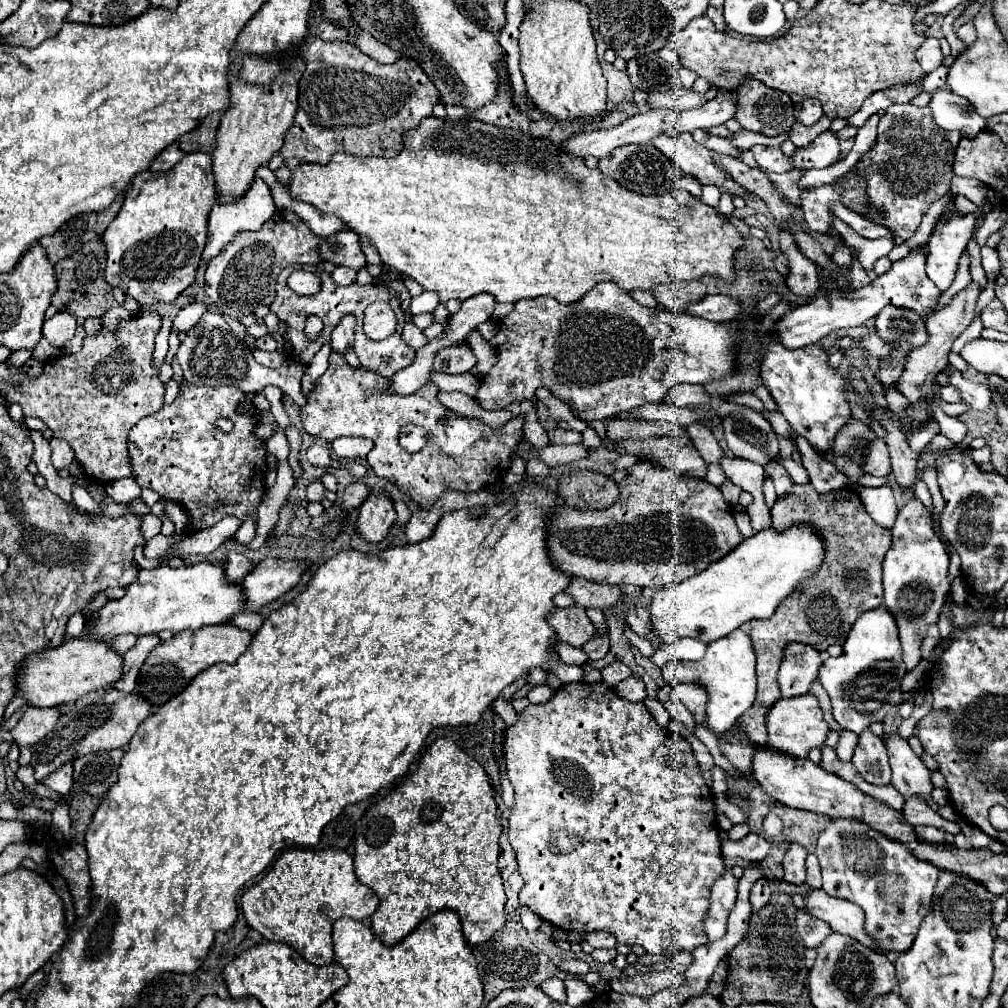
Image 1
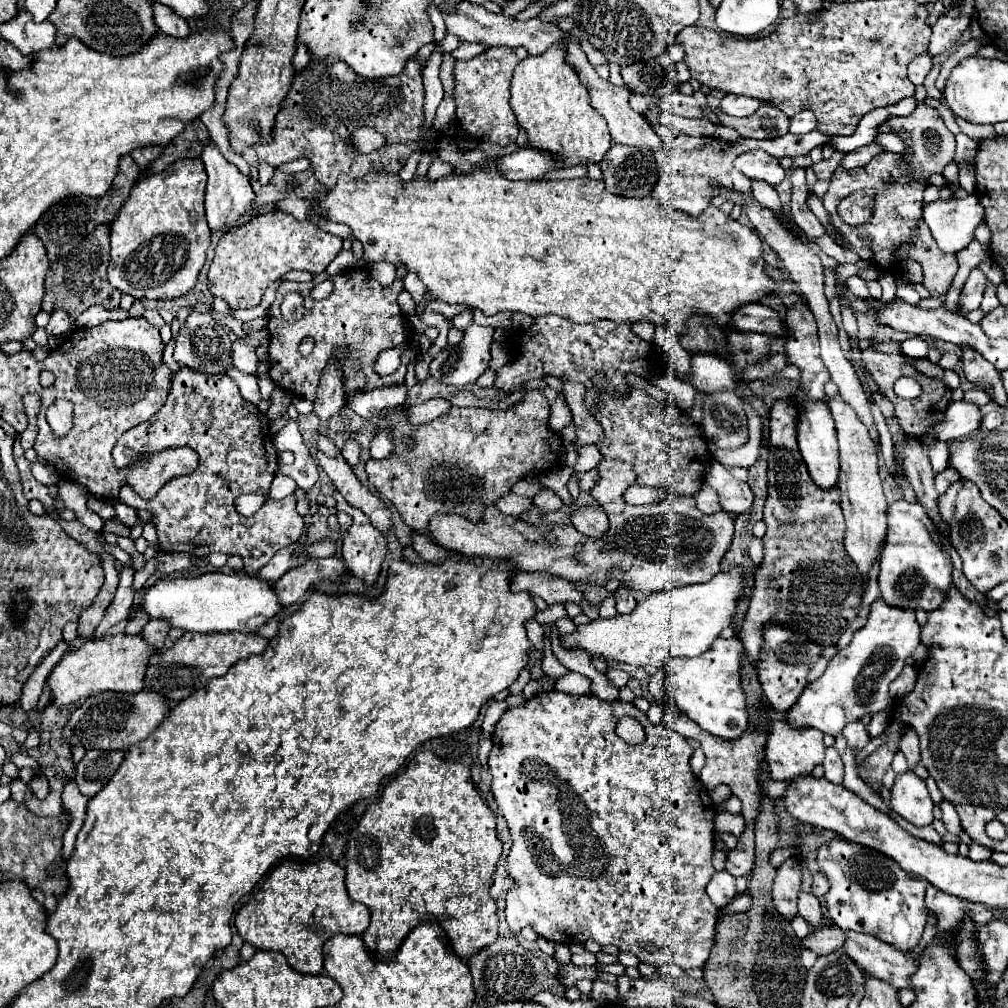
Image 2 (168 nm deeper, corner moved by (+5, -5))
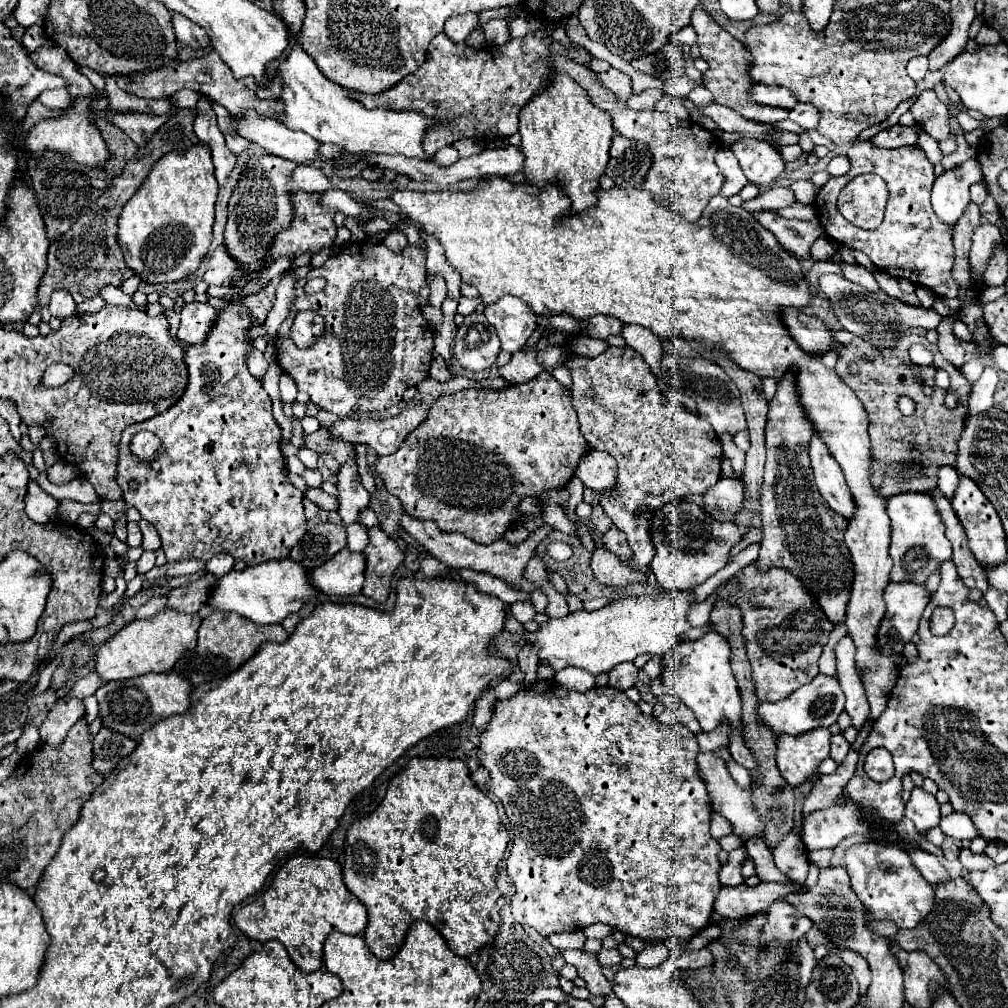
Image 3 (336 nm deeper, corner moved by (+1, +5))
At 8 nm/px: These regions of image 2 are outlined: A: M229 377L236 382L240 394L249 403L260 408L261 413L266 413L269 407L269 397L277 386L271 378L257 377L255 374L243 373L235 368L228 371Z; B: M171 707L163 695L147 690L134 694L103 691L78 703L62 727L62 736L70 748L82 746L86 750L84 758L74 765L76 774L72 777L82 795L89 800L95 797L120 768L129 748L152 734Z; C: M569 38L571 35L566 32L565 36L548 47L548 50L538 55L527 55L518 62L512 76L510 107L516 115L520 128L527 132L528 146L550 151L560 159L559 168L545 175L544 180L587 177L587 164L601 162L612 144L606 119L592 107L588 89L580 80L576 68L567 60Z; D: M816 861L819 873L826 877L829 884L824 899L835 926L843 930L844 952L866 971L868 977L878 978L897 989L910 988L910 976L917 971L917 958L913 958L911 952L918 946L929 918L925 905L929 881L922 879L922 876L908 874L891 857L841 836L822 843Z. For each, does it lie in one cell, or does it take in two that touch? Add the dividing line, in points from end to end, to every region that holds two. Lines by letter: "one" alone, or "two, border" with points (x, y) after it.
A: two, border (257, 377), (259, 396), (268, 400)
B: two, border (86, 750), (90, 748), (104, 750), (119, 749), (126, 752)
C: two, border (586, 166), (583, 164), (572, 164), (559, 168)
D: two, border (843, 930), (848, 928), (872, 934), (876, 938), (910, 954)

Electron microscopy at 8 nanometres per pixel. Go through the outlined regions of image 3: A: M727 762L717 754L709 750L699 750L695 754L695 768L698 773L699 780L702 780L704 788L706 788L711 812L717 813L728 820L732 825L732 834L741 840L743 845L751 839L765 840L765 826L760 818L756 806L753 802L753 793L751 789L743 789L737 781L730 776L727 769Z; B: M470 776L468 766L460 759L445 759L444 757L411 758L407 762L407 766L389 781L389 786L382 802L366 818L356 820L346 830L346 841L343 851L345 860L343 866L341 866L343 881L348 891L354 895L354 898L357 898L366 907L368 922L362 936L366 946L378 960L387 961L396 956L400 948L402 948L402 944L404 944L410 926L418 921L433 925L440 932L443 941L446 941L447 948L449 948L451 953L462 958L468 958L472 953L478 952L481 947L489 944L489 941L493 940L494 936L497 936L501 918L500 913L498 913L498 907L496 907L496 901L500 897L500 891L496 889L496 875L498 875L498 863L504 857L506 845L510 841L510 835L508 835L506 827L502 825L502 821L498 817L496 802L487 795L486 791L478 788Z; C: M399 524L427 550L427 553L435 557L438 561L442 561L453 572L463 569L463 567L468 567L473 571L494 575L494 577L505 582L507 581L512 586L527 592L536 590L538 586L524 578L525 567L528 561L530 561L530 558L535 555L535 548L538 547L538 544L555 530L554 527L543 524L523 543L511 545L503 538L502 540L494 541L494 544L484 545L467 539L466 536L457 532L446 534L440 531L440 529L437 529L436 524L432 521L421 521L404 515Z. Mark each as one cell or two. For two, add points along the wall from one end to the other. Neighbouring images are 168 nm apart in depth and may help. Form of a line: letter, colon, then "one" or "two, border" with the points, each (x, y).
A: one
B: one
C: one

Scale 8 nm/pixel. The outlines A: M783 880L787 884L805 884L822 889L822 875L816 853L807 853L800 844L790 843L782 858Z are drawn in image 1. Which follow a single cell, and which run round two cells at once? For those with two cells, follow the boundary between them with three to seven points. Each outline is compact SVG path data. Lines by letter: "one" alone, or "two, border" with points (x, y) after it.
A: two, border (808, 853), (805, 859), (806, 882)

